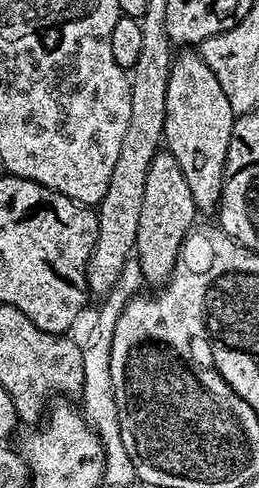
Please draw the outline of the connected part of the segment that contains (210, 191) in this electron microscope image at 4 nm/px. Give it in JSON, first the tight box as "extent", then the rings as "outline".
{"extent":[163,51,237,213],"outline":[[[194,51],[184,52],[187,52],[184,56],[176,55],[171,62],[163,138],[166,151],[177,158],[177,166],[181,166],[181,174],[185,174],[196,209],[200,213],[214,213],[219,207],[227,151],[237,114],[233,106],[229,106],[229,98],[225,98],[217,74],[213,74]]]}

